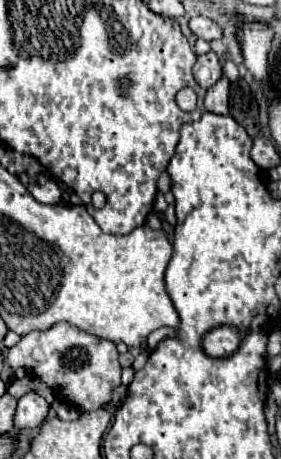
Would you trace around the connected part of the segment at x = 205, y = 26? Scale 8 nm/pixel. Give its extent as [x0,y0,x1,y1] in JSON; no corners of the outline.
[190,16,222,42]

